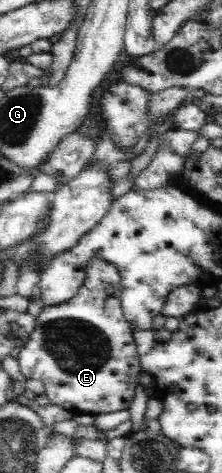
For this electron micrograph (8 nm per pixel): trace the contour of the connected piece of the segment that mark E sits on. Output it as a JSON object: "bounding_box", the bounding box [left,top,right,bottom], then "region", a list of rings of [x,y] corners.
{"bounding_box":[16,257,142,415],"region":[[[99,257],[89,259],[83,270],[85,281],[67,302],[42,306],[35,316],[34,330],[16,357],[19,371],[26,379],[41,380],[50,403],[74,414],[97,415],[128,410],[137,388],[137,376],[142,368],[133,332],[121,310],[120,273],[115,265]]]}

